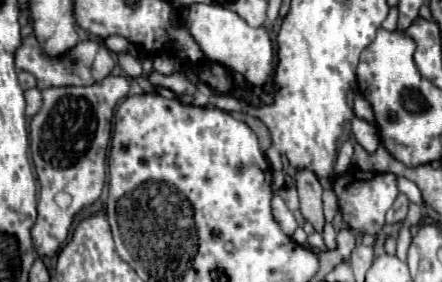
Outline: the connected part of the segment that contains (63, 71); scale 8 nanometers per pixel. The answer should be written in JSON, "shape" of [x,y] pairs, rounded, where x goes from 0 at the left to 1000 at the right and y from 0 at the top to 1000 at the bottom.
{"shape":[[[63,124],[50,138],[50,160],[36,181],[36,245],[63,252],[86,280],[86,316],[109,316],[109,309],[145,309],[145,301],[208,301],[235,273],[244,273],[258,245],[258,209],[249,181],[222,152],[222,145],[181,145],[167,174],[154,188],[113,209],[100,202],[90,181],[90,160],[77,124]]]}

